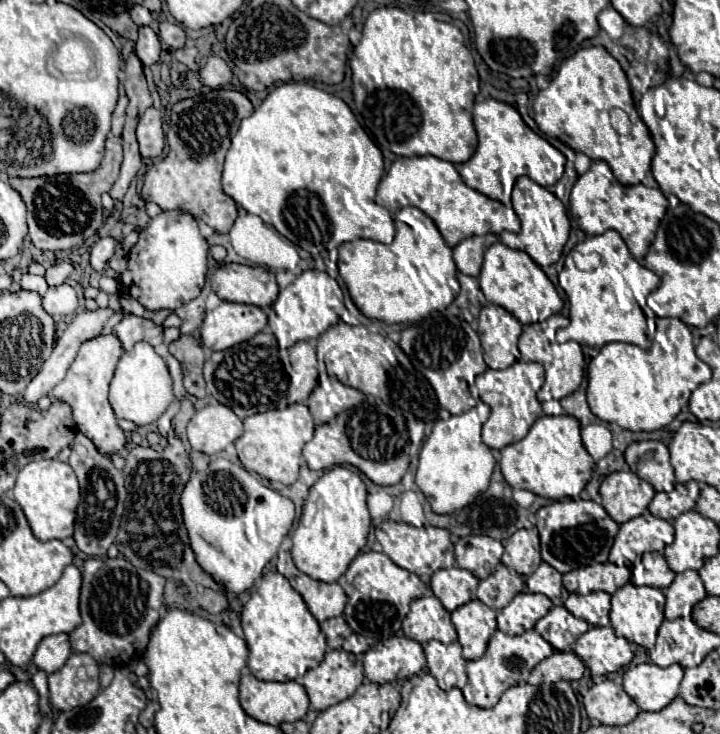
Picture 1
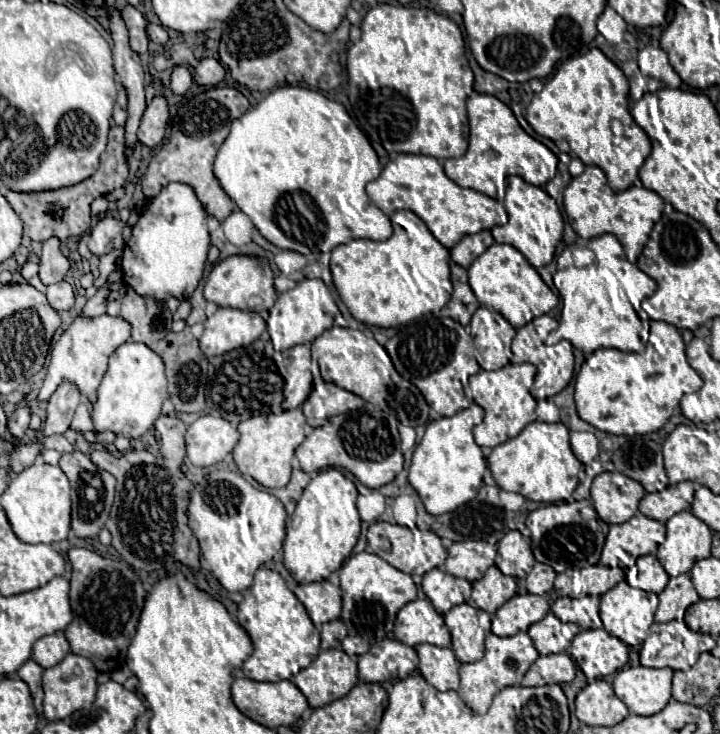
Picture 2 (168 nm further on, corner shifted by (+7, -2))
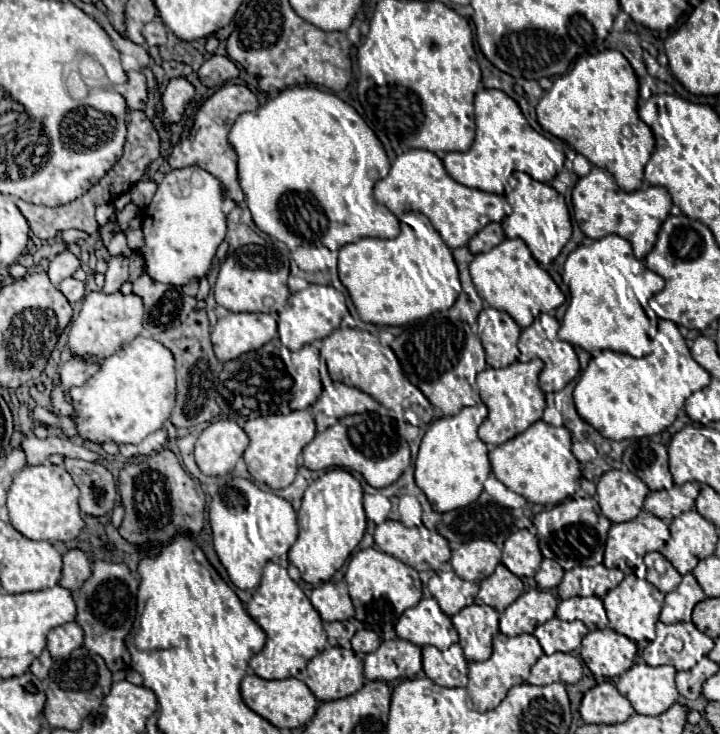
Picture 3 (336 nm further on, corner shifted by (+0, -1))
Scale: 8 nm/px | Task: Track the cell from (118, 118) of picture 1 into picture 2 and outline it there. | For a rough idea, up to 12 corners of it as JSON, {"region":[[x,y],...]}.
{"region":[[119,87],[113,121],[123,127],[127,119],[125,89]]}

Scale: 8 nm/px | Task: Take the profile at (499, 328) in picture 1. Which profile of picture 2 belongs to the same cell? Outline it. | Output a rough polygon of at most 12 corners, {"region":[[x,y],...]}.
{"region":[[487,307],[471,319],[481,369],[501,369],[513,357],[515,329]]}

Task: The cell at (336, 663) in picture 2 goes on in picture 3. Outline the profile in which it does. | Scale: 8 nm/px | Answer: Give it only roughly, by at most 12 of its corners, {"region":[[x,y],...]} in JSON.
{"region":[[340,646],[308,662],[304,682],[320,702],[364,686],[362,658]]}

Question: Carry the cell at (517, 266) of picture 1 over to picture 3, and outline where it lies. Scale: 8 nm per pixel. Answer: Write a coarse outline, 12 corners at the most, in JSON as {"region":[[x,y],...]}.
{"region":[[524,240],[470,262],[484,302],[520,328],[564,302]]}

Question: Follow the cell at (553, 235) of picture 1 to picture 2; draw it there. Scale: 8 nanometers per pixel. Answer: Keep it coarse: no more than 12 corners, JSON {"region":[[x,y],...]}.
{"region":[[509,177],[507,225],[491,229],[537,269],[563,237],[555,199]]}

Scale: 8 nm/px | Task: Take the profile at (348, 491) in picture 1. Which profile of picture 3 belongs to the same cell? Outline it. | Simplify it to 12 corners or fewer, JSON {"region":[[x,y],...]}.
{"region":[[342,468],[306,488],[288,552],[316,586],[366,530],[360,482]]}

